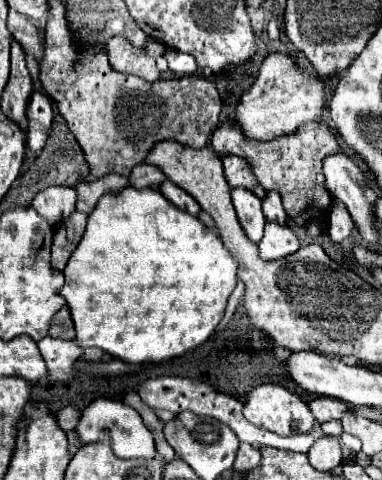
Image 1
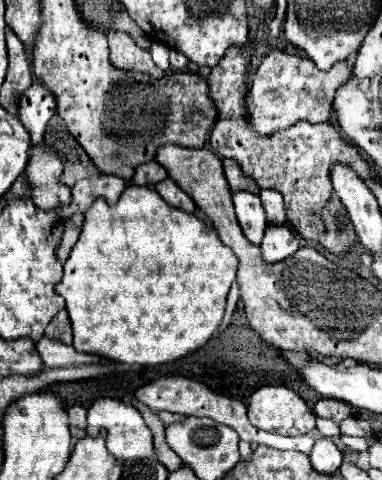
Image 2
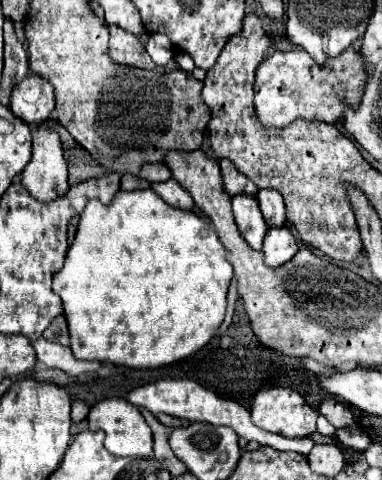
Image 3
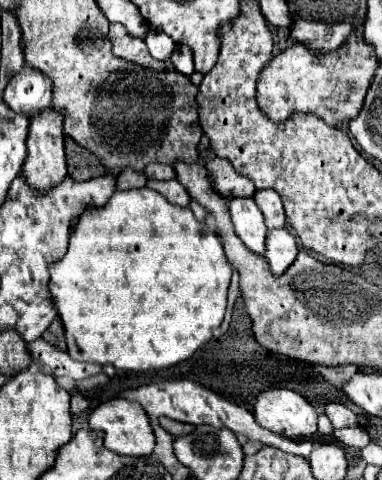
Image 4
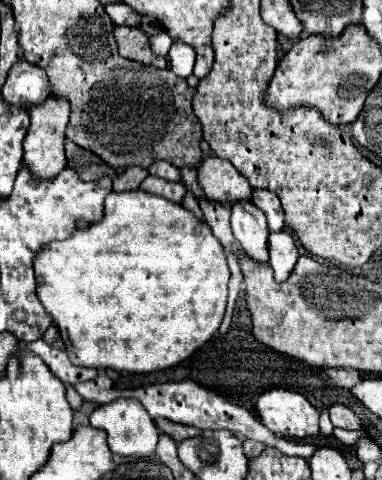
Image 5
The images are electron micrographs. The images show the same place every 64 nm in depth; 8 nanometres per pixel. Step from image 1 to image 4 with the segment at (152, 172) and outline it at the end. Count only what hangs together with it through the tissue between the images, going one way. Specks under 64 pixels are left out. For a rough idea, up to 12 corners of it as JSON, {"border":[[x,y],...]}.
{"border":[[148,164],[144,174],[150,180],[172,180],[170,164]]}

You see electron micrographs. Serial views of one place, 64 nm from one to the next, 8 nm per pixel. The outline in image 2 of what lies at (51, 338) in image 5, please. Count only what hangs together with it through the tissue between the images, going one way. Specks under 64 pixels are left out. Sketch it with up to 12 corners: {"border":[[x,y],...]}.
{"border":[[66,310],[46,326],[46,336],[72,344],[72,328]]}

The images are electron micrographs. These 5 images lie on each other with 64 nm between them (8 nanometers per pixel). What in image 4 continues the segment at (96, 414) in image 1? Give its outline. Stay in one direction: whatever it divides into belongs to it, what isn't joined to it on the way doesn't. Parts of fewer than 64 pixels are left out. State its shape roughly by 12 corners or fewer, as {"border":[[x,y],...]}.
{"border":[[124,398],[98,404],[90,428],[116,454],[146,457],[154,433],[144,408]]}

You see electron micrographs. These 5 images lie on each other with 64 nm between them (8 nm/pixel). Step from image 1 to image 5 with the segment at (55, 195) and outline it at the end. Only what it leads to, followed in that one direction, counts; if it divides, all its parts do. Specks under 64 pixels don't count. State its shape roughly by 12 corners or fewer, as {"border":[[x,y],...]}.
{"border":[[68,100],[30,108],[24,166],[52,180],[68,166]]}

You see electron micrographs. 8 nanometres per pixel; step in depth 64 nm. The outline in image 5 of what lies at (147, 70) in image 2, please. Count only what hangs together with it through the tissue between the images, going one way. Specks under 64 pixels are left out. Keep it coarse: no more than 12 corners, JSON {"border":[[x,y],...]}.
{"border":[[114,26],[118,54],[142,64],[166,66],[152,54],[138,28]]}

